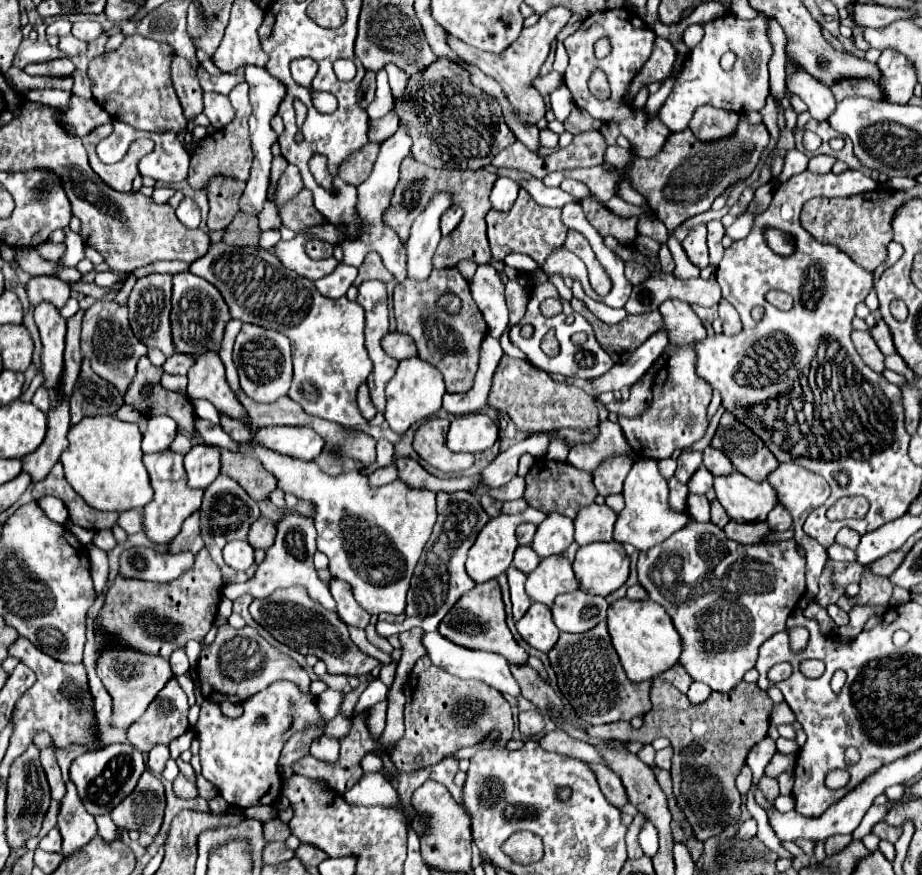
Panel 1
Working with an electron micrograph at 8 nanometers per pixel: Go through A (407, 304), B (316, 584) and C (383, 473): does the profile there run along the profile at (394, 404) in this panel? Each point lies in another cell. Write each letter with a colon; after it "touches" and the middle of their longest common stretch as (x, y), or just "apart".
A: touches (437, 368)
B: apart
C: apart

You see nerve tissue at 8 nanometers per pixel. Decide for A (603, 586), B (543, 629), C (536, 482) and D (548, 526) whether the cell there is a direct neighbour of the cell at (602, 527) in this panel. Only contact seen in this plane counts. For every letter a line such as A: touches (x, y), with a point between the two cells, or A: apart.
A: touches (596, 541)
B: apart
C: touches (582, 508)
D: touches (573, 530)

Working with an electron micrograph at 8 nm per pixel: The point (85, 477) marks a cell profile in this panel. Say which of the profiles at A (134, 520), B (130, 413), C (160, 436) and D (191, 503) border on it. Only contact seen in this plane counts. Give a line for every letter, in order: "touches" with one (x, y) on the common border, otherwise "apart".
A: touches (129, 509)
B: touches (127, 421)
C: touches (141, 440)
D: touches (150, 485)

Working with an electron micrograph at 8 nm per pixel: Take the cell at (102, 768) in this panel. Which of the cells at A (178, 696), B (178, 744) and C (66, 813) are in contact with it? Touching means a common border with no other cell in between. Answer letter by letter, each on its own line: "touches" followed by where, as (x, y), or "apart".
A: touches (134, 746)
B: apart
C: touches (80, 798)

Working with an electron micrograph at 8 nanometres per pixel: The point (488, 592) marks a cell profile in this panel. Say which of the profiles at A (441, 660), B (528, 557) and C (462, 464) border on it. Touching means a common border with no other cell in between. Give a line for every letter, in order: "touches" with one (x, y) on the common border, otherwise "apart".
A: touches (474, 648)
B: apart
C: apart

